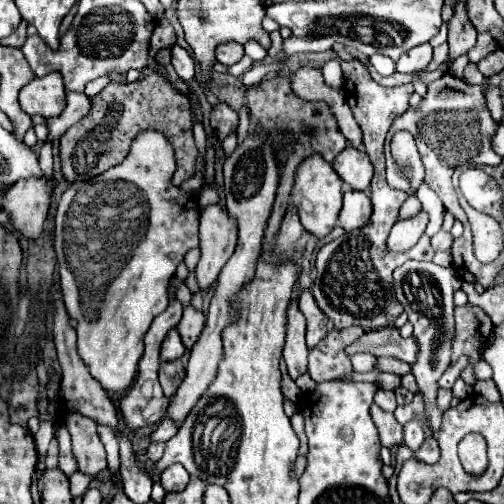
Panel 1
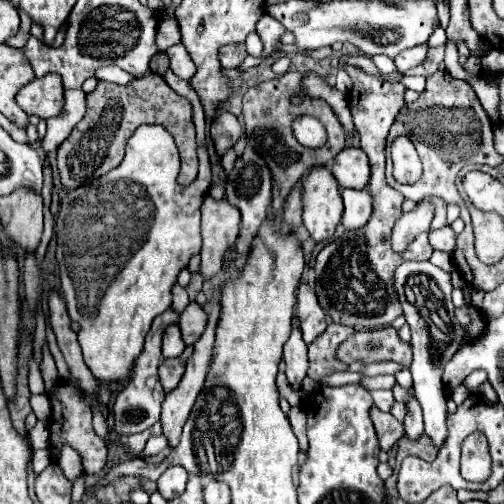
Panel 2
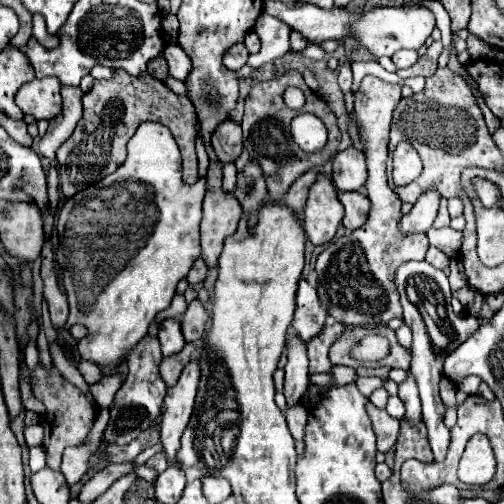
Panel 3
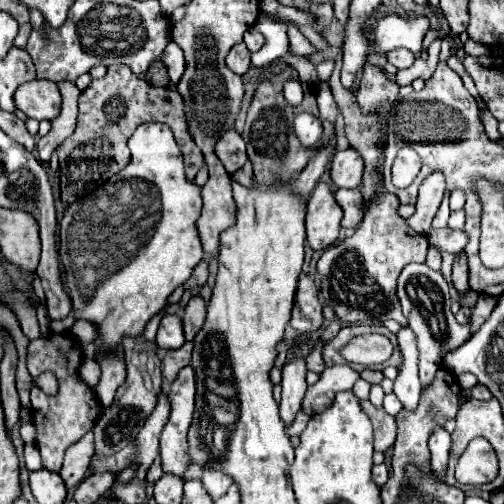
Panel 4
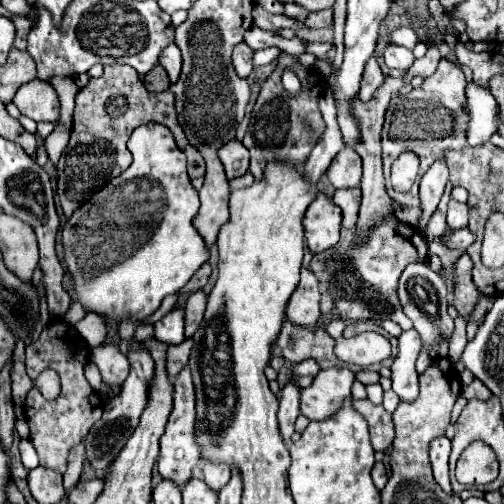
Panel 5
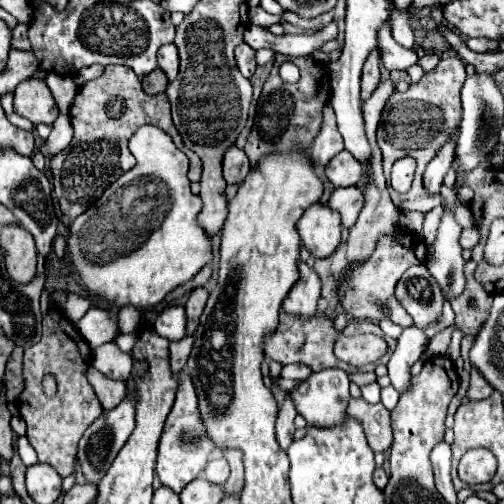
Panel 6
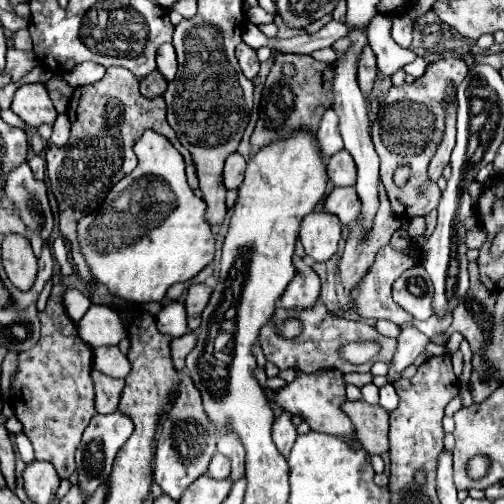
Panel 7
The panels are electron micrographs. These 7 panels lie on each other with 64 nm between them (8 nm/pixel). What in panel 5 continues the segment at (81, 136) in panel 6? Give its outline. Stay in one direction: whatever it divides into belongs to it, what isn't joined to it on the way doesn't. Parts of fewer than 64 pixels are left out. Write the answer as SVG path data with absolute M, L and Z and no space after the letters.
M114 64L104 68L104 74L100 78L90 78L90 82L76 96L72 138L56 164L56 192L64 216L70 218L86 200L90 200L98 190L102 190L112 178L120 176L132 164L132 154L130 150L126 150L126 142L134 128L148 122L164 124L174 134L178 148L188 156L190 178L198 178L204 174L204 160L200 152L192 148L188 140L184 140L184 132L176 120L174 96L168 90L160 94L148 94L132 66Z

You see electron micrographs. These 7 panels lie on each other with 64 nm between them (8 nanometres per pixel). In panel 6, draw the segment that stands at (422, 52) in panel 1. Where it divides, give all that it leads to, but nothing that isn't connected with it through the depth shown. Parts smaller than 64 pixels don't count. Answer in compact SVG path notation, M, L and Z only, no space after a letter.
M384 22L378 28L378 50L382 54L382 62L384 62L384 68L388 72L392 72L392 70L406 70L412 64L416 64L416 60L418 60L418 56L416 56L414 50L408 50L404 46L400 46L392 38L388 22Z

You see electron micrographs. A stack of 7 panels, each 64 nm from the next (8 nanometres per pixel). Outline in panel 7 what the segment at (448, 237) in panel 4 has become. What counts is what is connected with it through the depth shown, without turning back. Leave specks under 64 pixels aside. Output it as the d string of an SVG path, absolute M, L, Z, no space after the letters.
M472 228L472 230L468 230L468 236L466 236L468 248L482 248L484 242L486 242L486 230L484 228Z

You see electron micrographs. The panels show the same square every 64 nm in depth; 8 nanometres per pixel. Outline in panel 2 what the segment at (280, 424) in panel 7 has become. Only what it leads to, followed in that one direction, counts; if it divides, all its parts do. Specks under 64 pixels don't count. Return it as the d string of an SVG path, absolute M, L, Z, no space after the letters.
M296 318L292 322L292 334L288 338L288 342L284 344L284 362L286 362L286 376L288 376L288 384L294 390L302 388L302 380L306 378L306 370L308 370L308 346L302 340L302 332L300 326L296 324Z

